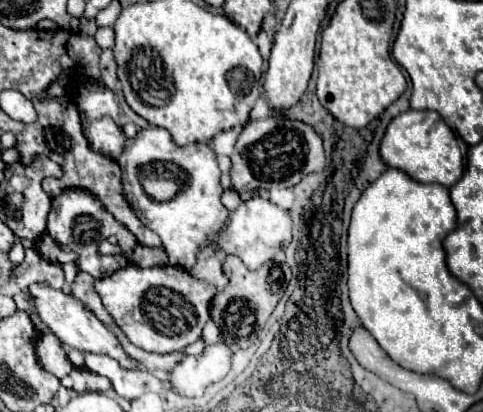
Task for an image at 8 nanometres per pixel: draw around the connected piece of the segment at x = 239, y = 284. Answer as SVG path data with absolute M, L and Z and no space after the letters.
M226 257L222 265L222 273L228 279L228 285L216 293L210 303L212 321L218 325L222 341L232 345L246 341L246 347L254 341L254 337L262 331L264 323L268 321L270 313L274 311L280 295L284 295L284 287L290 279L290 269L282 263L270 261L264 263L258 271L248 271L238 257Z

